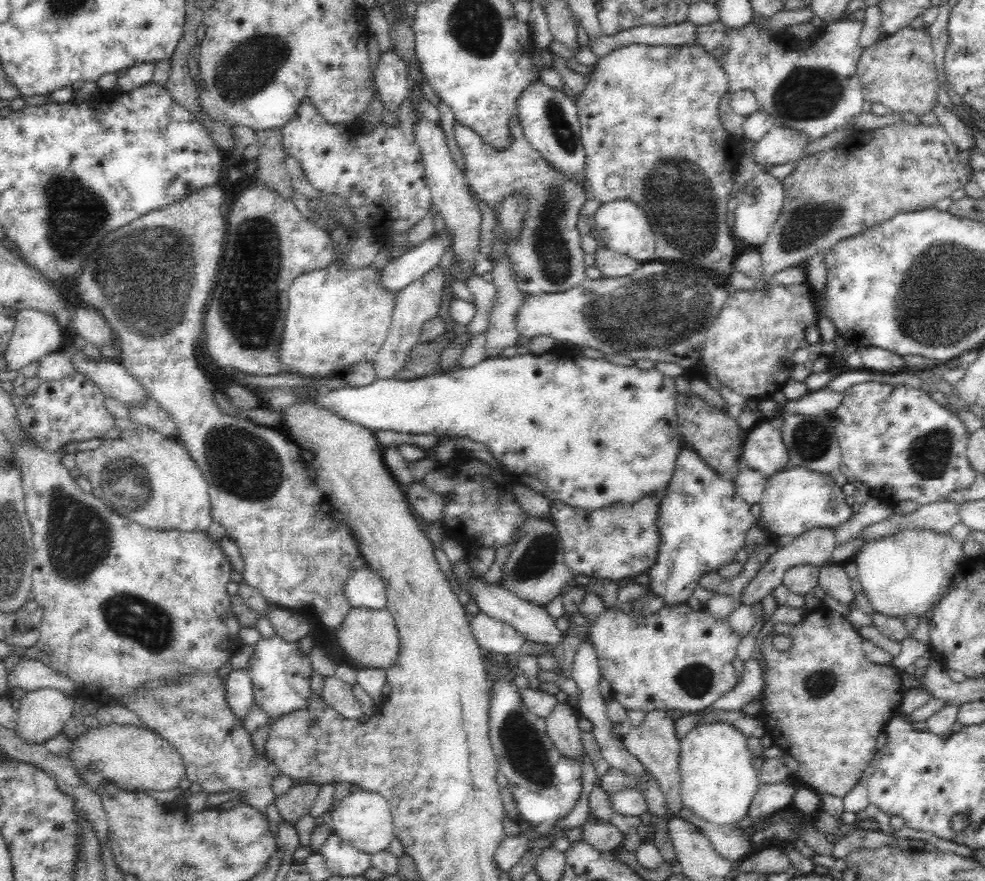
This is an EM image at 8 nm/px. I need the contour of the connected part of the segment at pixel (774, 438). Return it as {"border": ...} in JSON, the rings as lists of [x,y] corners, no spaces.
{"border":[[[762,419],[742,440],[740,458],[749,468],[762,472],[767,478],[790,467],[789,454],[781,429]]]}

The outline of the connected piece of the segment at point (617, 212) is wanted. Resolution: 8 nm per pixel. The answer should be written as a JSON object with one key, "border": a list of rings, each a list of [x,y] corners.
{"border":[[[610,200],[601,203],[594,214],[595,228],[610,250],[625,254],[634,260],[645,262],[655,260],[655,234],[652,232],[645,212],[631,200]]]}

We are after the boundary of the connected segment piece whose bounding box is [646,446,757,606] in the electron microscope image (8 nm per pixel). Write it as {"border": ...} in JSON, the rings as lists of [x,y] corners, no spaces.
{"border":[[[687,446],[681,448],[675,461],[674,476],[668,488],[662,492],[656,520],[656,527],[660,531],[656,564],[652,564],[646,572],[650,577],[648,588],[663,598],[668,606],[686,603],[703,574],[736,561],[734,556],[744,548],[746,532],[757,522],[750,514],[750,505],[736,492],[735,483],[732,480],[722,480],[716,471],[704,463],[695,450]]]}

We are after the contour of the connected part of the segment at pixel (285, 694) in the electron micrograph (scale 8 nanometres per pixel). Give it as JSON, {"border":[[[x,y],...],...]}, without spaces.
{"border":[[[276,634],[272,638],[262,637],[255,644],[245,669],[251,678],[254,704],[268,715],[268,722],[307,707],[312,694],[309,683],[313,671],[311,664],[308,655],[299,651],[297,641],[284,640]]]}

